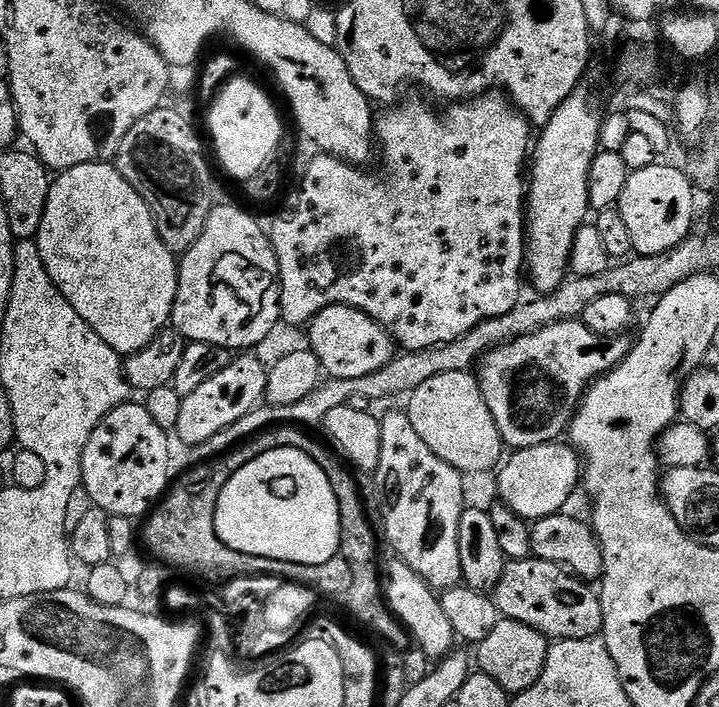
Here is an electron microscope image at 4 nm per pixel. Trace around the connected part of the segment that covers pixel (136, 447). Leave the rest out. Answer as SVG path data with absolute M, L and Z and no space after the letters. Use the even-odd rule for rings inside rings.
M129 402L112 411L96 427L94 434L90 434L90 442L86 442L86 450L82 454L82 485L89 491L93 505L109 516L143 517L170 487L168 467L172 464L172 452L168 449L168 440L169 433L164 432L154 418L150 418L143 403Z

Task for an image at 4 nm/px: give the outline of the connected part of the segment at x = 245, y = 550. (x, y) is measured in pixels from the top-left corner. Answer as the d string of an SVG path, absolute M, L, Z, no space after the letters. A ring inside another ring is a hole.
M291 446L270 450L254 462L242 466L218 494L216 507L216 533L227 548L247 556L261 556L267 560L281 560L314 566L330 562L340 550L340 519L338 498L330 490L330 475L318 461L305 450L294 450Z

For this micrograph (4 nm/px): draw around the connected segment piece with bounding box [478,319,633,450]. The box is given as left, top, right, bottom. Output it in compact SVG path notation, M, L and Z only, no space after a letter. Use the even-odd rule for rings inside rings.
M579 319L563 320L537 332L526 334L522 338L512 340L509 344L501 344L492 349L478 364L478 379L482 398L486 398L486 406L490 406L490 414L494 414L494 422L498 426L500 436L509 449L515 450L526 446L542 446L542 442L560 440L571 429L576 410L584 398L588 387L600 376L606 375L628 357L632 351L633 341L627 335L599 336L590 331Z

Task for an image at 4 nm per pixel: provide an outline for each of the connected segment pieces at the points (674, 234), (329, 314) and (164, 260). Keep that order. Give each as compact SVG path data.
M657 162L654 166L646 166L646 170L629 172L626 178L626 190L622 190L622 198L618 207L626 222L626 227L630 230L632 251L637 256L666 254L666 250L678 246L694 228L692 215L696 212L697 196L694 191L694 184L683 167L675 168L674 165L666 163L670 162Z
M335 304L322 310L307 325L306 332L307 347L318 358L321 369L334 380L366 378L386 367L394 355L392 335L378 322L374 322L374 318L350 306Z
M111 163L79 164L52 180L46 217L40 253L42 262L46 262L46 274L50 274L62 298L120 357L127 358L150 346L156 335L169 327L180 273L177 257L163 244L152 211L138 190Z

